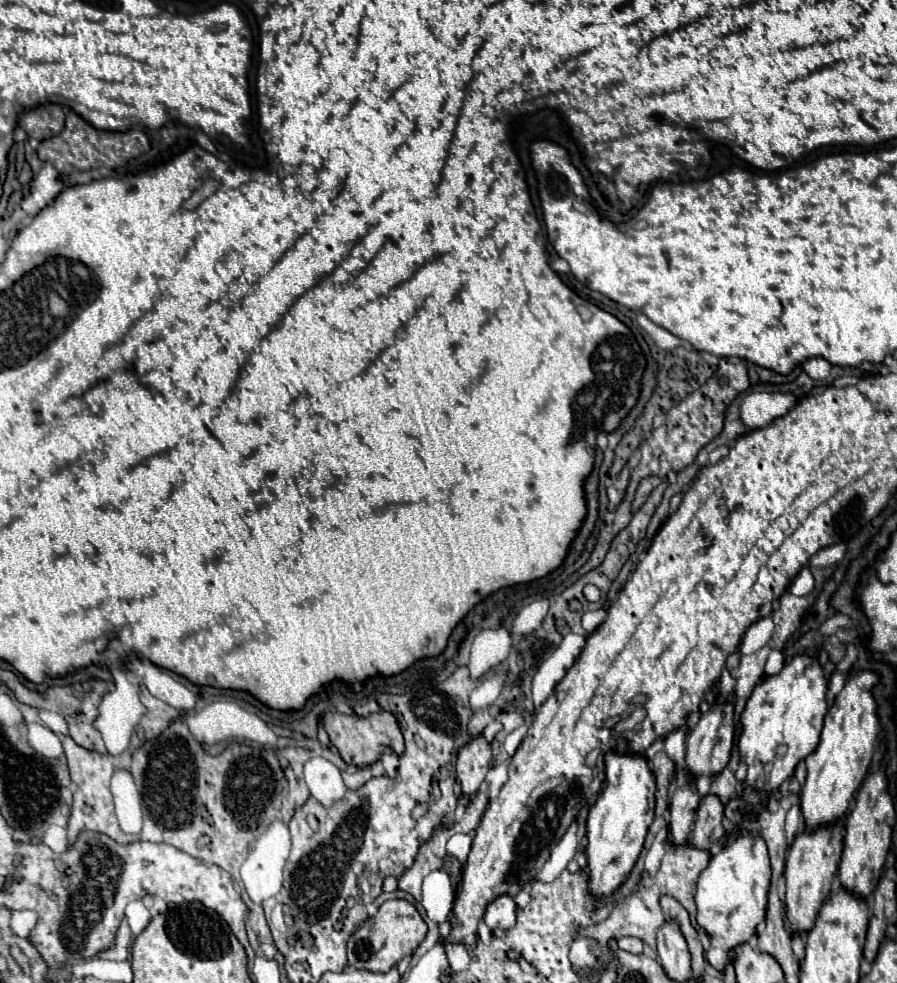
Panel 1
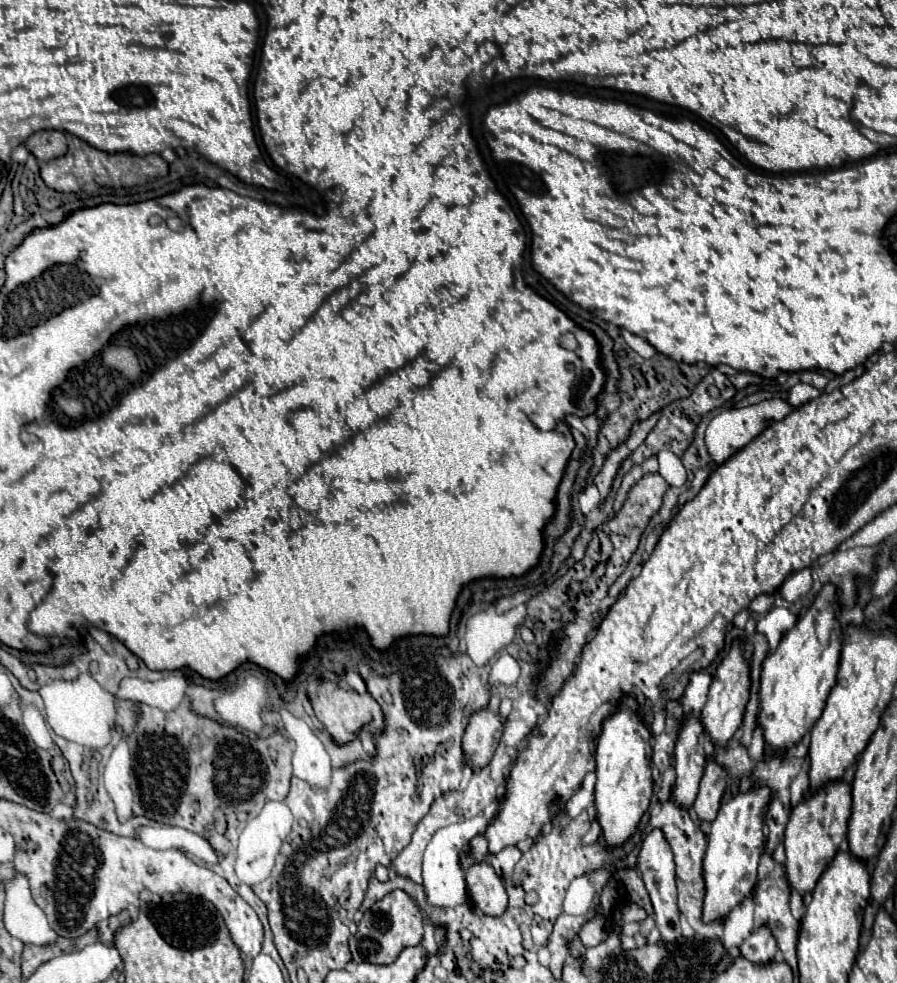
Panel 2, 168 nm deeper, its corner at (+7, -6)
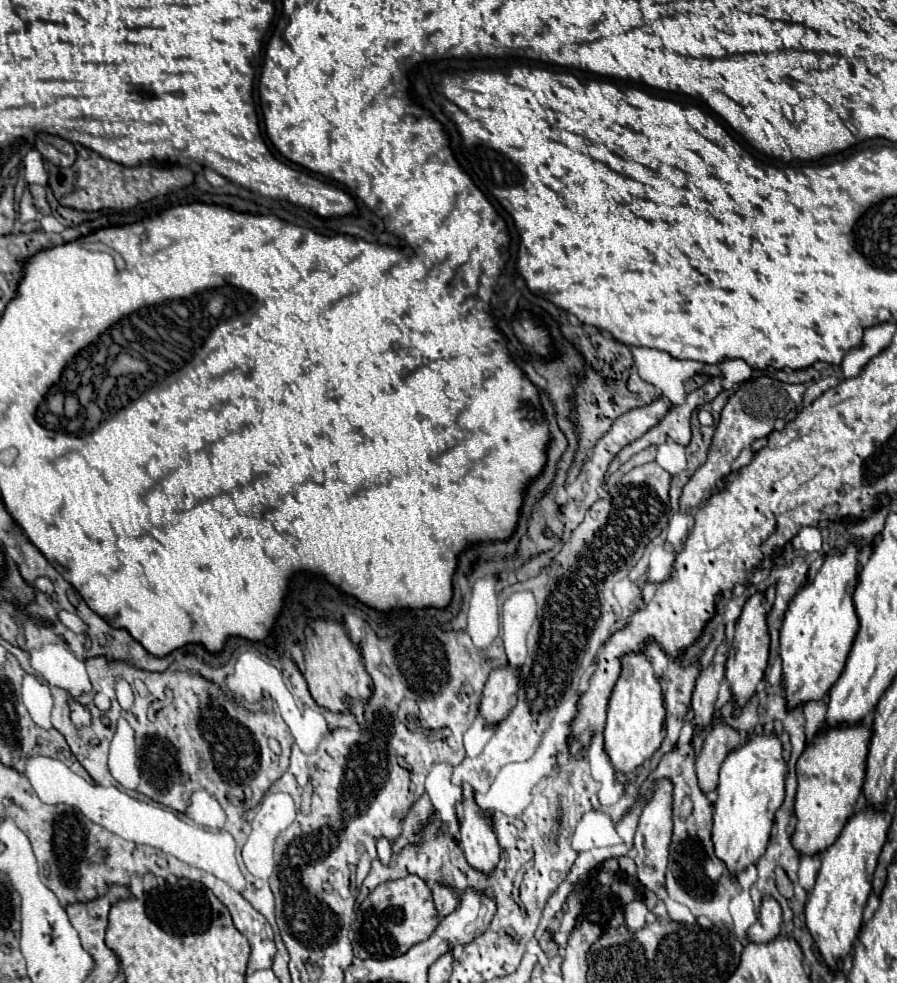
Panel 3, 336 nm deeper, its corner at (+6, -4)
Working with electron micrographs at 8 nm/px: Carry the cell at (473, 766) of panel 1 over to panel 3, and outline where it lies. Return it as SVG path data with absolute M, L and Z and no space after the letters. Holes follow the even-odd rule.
M501 667L489 675L479 701L479 713L487 725L499 725L505 721L517 703L517 689L519 683L515 669Z

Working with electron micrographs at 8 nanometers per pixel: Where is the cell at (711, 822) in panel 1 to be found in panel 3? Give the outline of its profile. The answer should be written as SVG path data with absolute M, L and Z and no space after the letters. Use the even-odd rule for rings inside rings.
M715 725L703 743L703 749L697 755L697 779L701 791L707 795L709 791L715 791L717 779L719 779L719 769L725 757L733 751L739 749L745 743L741 733L733 731L727 725Z

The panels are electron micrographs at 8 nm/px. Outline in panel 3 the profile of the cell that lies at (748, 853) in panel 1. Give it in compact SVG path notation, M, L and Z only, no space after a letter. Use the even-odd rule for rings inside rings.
M761 733L749 737L749 741L727 755L719 771L719 799L713 811L713 847L715 857L723 861L733 877L743 873L749 865L765 853L769 833L773 827L775 811L785 797L785 773L787 763L783 759L783 745L775 733Z

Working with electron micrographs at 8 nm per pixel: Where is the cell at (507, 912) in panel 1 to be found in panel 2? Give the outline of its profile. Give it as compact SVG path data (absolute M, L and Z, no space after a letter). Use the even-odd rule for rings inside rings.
M480 861L468 867L466 873L468 895L472 903L484 915L502 915L508 907L508 895L504 891L502 879L496 875L494 867Z

